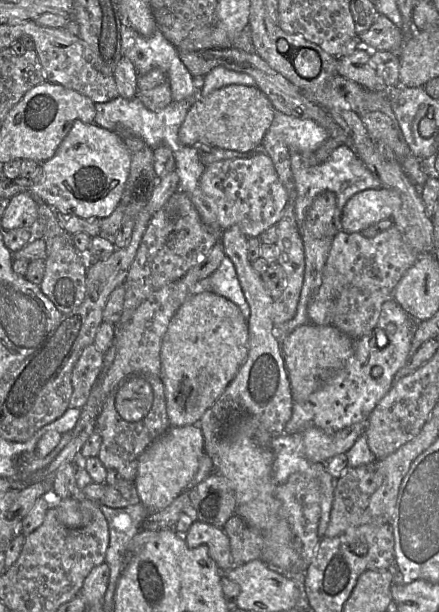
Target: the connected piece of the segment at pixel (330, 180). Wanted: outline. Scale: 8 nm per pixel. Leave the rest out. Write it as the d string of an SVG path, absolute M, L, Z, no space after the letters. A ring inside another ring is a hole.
M346 145L338 146L329 156L329 158L320 164L312 163L312 158L304 158L299 153L290 153L291 171L296 189L296 197L294 201L294 212L296 222L300 226L307 214L308 209L312 205L314 199L325 191L333 192L336 195L336 213L339 216L339 227L340 227L340 216L346 203L357 193L368 190L368 189L379 189L382 184L378 178L376 178L372 172L364 165L359 157Z

